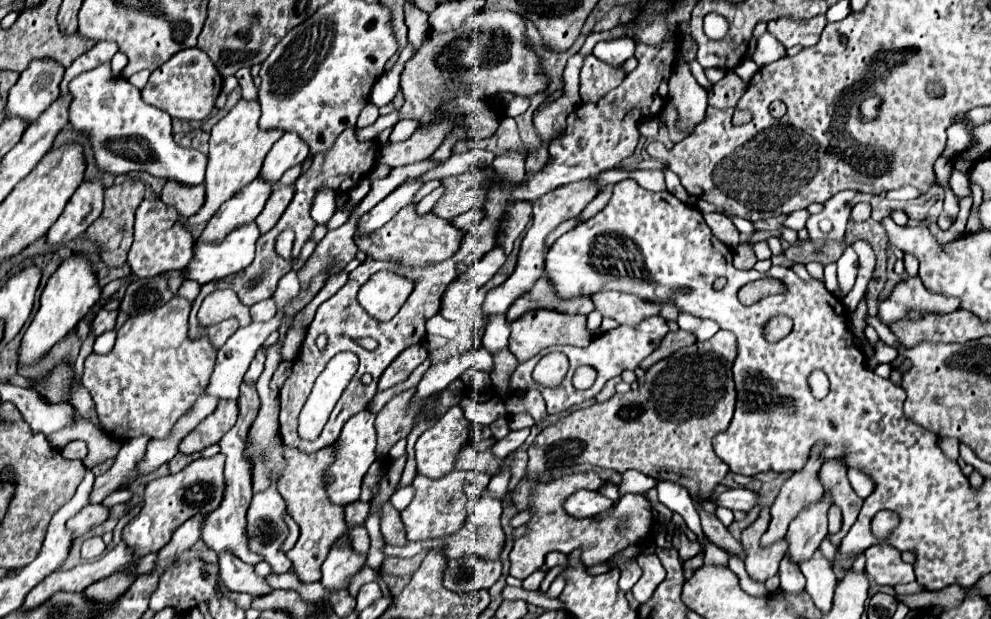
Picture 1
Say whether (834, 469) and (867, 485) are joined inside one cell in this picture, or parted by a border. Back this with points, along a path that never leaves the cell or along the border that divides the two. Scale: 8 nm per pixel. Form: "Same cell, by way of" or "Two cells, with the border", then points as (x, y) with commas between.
Two cells, with the border (848, 469), (848, 479), (851, 483), (852, 491), (854, 491), (856, 495), (859, 495), (861, 498), (864, 498), (865, 500)

